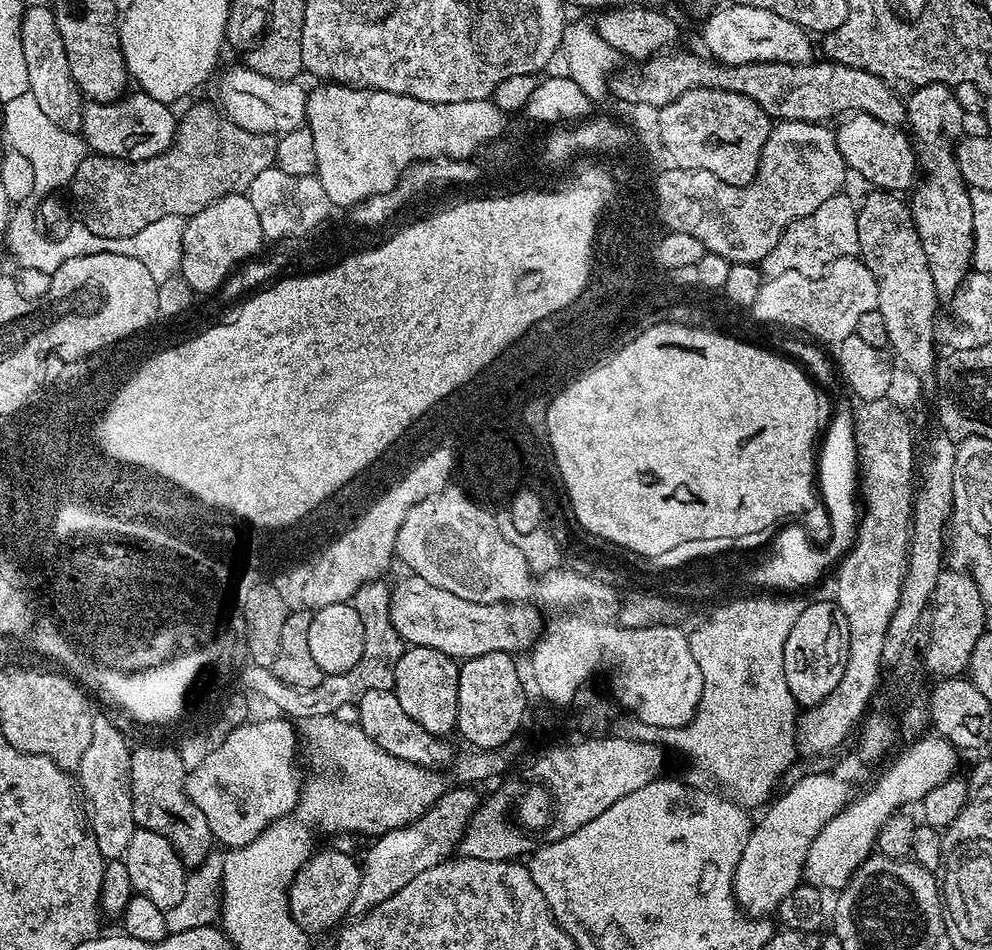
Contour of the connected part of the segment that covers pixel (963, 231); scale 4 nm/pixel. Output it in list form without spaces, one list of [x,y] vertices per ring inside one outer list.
[[[947,84],[922,86],[907,93],[906,128],[922,173],[911,193],[910,207],[914,226],[926,252],[930,277],[940,298],[955,296],[972,268],[974,212],[970,206],[970,189],[962,178],[954,147],[954,142],[964,136],[964,114],[953,89]]]

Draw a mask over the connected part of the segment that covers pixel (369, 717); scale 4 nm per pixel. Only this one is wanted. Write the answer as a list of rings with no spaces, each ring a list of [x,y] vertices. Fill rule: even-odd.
[[[370,690],[362,694],[355,705],[355,719],[360,729],[374,741],[386,754],[394,754],[394,758],[402,758],[406,762],[414,762],[423,768],[444,770],[453,763],[454,751],[445,737],[430,734],[430,730],[422,730],[402,705],[398,703],[395,691]]]

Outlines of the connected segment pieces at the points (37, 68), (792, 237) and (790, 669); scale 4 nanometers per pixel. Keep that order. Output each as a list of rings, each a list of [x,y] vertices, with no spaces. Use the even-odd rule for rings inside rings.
[[[40,4],[33,8],[32,5],[25,7],[24,16],[20,19],[20,37],[22,54],[26,54],[28,91],[34,94],[34,102],[38,102],[42,114],[46,114],[54,126],[67,132],[79,133],[84,122],[86,100],[79,84],[70,74],[70,62],[66,58],[62,34],[58,34],[55,11],[51,7],[43,8]]]
[[[845,194],[826,198],[814,214],[798,218],[786,226],[784,233],[774,242],[774,250],[766,254],[758,267],[765,277],[793,272],[803,276],[820,276],[834,262],[843,256],[856,256],[858,246],[858,224],[856,222],[857,205]]]
[[[832,600],[814,601],[794,622],[785,642],[785,674],[790,693],[801,709],[821,704],[841,681],[848,656],[848,630],[844,615],[834,611]]]

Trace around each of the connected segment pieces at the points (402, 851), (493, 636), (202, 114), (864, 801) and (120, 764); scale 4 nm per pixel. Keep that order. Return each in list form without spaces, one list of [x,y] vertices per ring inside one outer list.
[[[455,787],[447,789],[419,819],[413,820],[406,827],[384,833],[371,843],[373,845],[362,858],[358,891],[351,903],[353,915],[364,915],[373,906],[380,905],[390,895],[402,890],[411,879],[443,863],[453,853],[464,836],[469,818],[480,805],[480,797],[478,798],[473,787]]]
[[[404,575],[397,584],[391,587],[391,600],[389,602],[391,621],[398,634],[407,645],[420,648],[430,648],[444,653],[451,660],[463,662],[470,658],[478,658],[482,654],[491,652],[527,653],[540,639],[546,623],[541,609],[534,603],[504,603],[502,601],[487,604],[486,602],[466,601],[458,598],[450,590],[428,583],[421,576]]]
[[[215,103],[213,104],[196,104],[193,108],[186,109],[184,116],[182,112],[178,120],[176,140],[167,150],[154,158],[146,158],[142,162],[130,162],[99,154],[85,156],[70,183],[72,200],[80,211],[79,223],[84,225],[86,230],[90,230],[91,234],[121,240],[150,226],[150,222],[158,222],[158,218],[167,216],[187,218],[206,210],[206,206],[218,202],[218,198],[247,193],[254,178],[258,178],[262,170],[276,164],[277,137],[235,124],[232,118],[225,115]]]
[[[924,734],[909,744],[912,745],[877,778],[876,785],[865,796],[857,795],[837,816],[830,818],[830,822],[822,826],[822,830],[808,847],[808,857],[804,862],[803,879],[807,883],[821,890],[846,887],[862,862],[873,855],[876,839],[884,823],[895,812],[908,806],[904,804],[915,805],[926,794],[930,794],[934,786],[942,786],[942,782],[957,775],[958,750],[949,740],[943,740],[935,734]]]
[[[93,715],[93,733],[90,744],[82,756],[80,767],[76,770],[78,782],[85,798],[86,810],[89,814],[89,828],[98,844],[99,852],[106,860],[121,859],[126,848],[130,846],[137,827],[133,820],[133,798],[130,790],[130,756],[131,745],[127,744],[119,728],[106,716]]]

